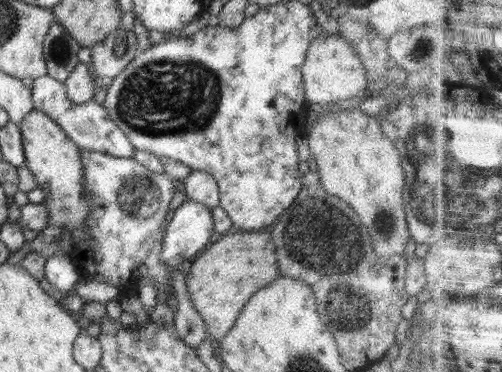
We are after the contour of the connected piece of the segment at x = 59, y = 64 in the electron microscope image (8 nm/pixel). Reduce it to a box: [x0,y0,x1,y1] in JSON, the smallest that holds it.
[42,20,80,83]

